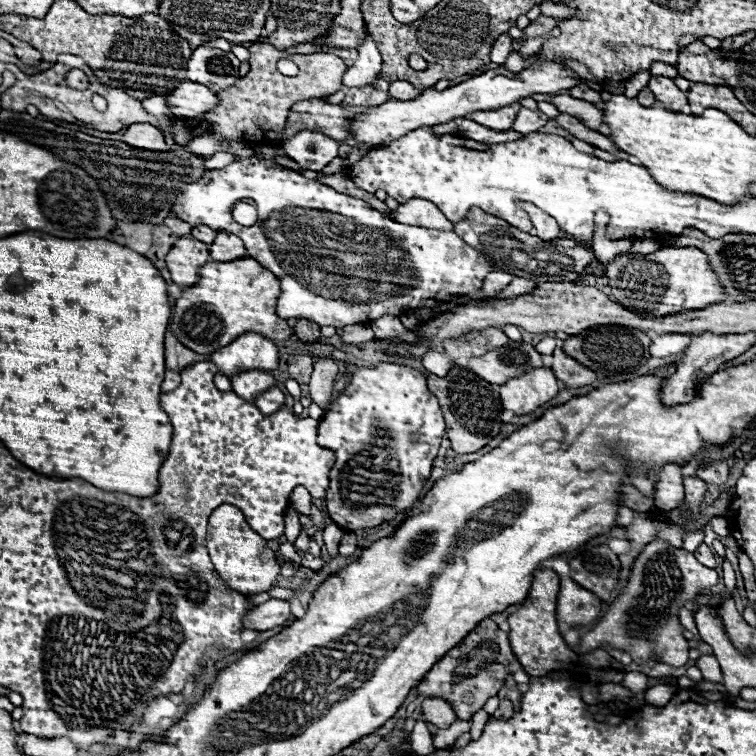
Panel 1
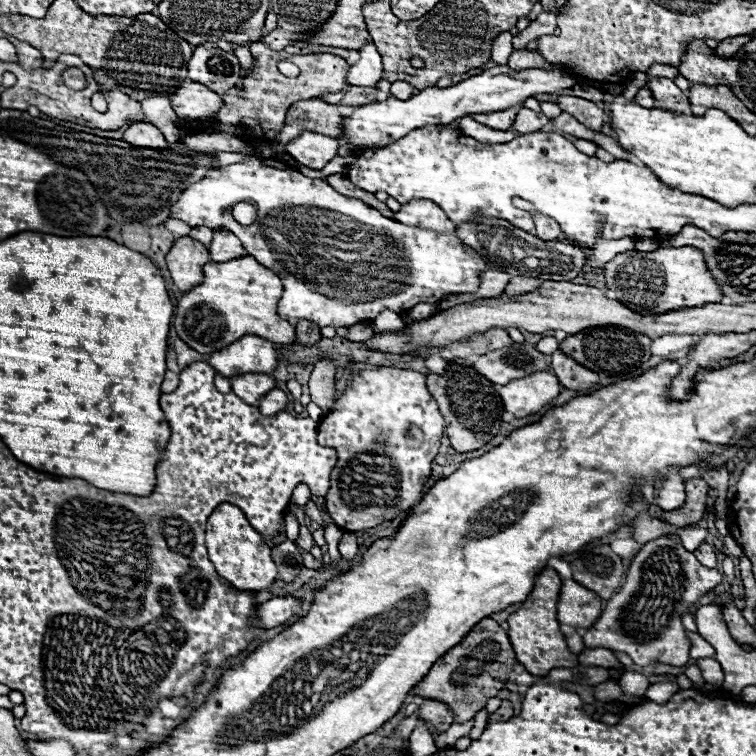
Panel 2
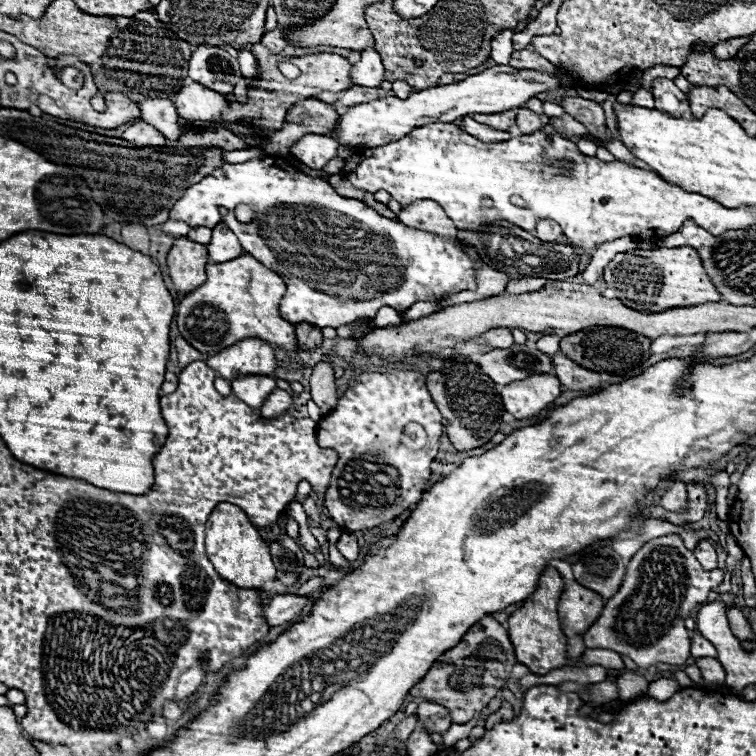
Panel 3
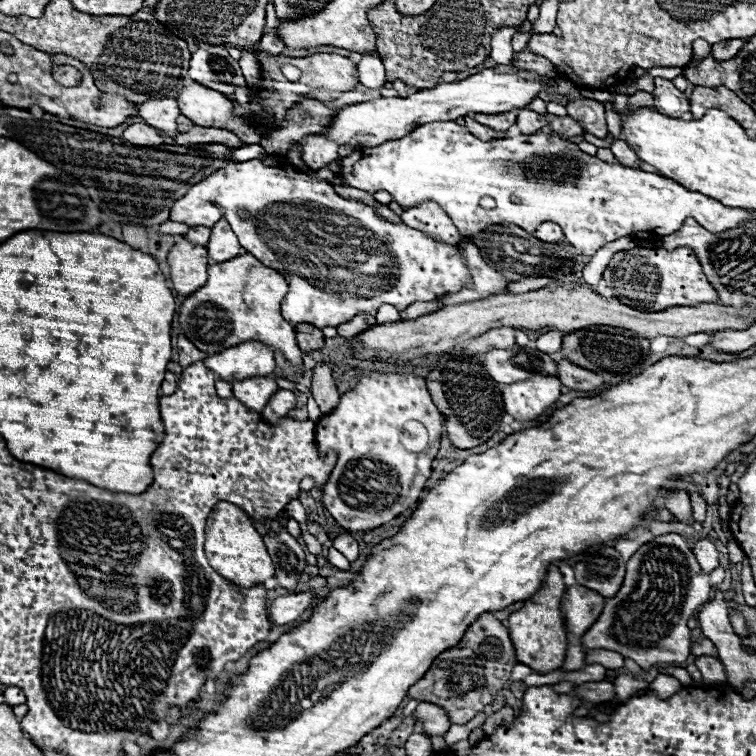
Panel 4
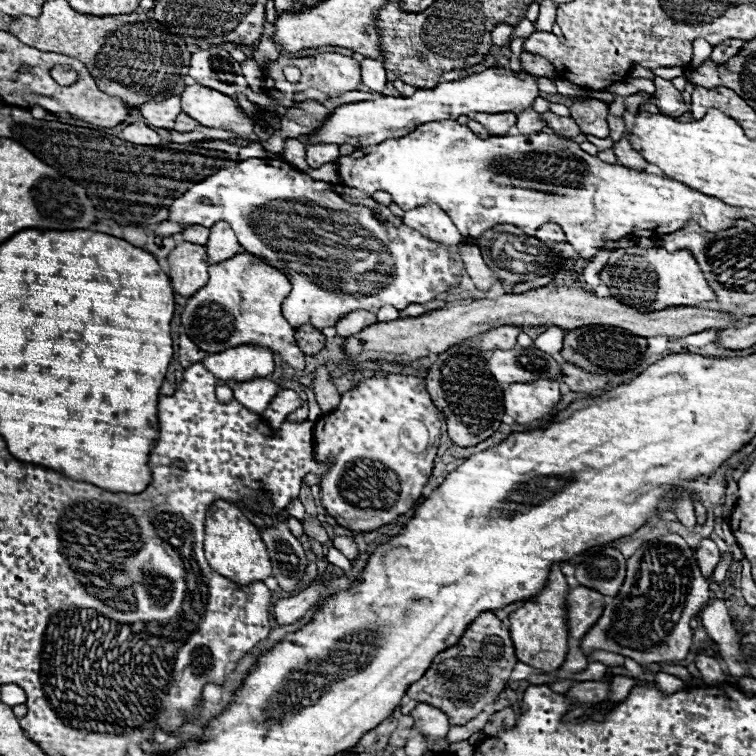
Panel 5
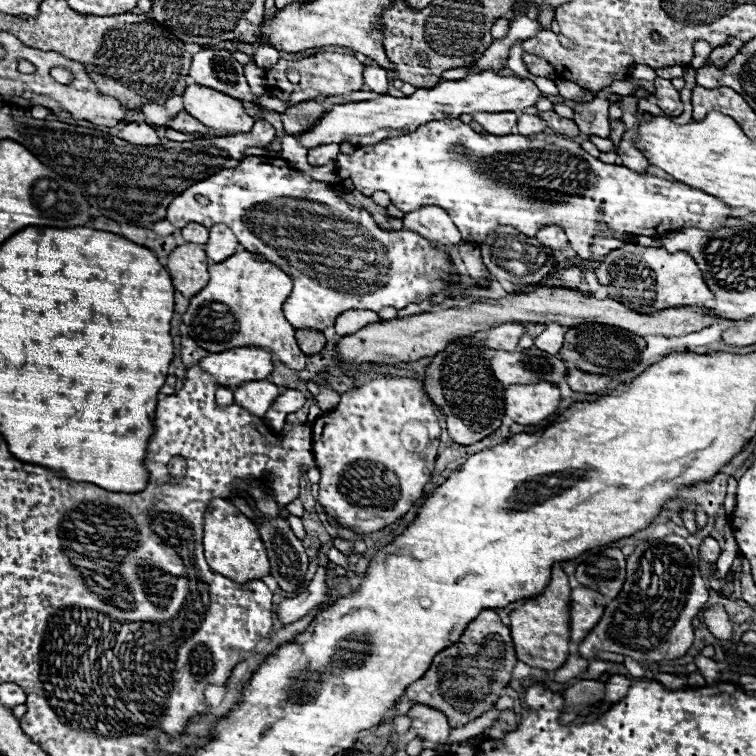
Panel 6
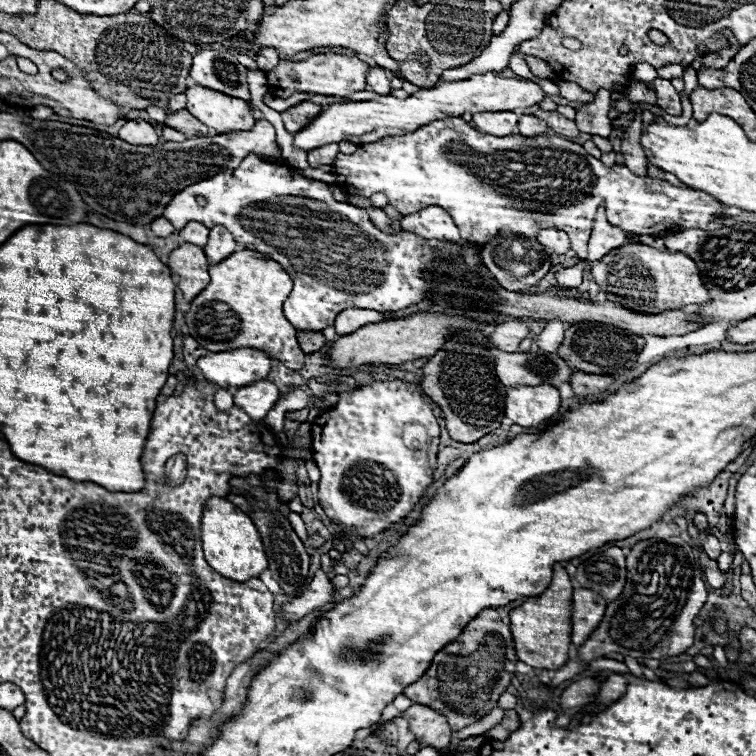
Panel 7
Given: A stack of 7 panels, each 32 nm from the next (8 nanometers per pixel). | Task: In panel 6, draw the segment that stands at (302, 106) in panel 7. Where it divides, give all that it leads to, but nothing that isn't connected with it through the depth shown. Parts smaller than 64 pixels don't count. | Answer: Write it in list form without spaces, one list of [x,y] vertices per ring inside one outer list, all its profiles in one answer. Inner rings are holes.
[[[314,100],[294,104],[282,114],[284,132],[290,136],[300,136],[300,132],[306,132],[308,128],[312,128],[316,120],[320,120],[320,116],[324,116],[324,106]]]

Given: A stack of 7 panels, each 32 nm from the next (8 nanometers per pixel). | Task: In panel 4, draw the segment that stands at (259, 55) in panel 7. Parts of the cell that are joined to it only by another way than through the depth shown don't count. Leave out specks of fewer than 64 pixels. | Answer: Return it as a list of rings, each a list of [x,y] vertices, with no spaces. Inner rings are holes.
[[[278,32],[264,34],[262,40],[260,40],[260,46],[262,46],[268,54],[276,54],[276,56],[284,50],[284,42],[278,38]]]

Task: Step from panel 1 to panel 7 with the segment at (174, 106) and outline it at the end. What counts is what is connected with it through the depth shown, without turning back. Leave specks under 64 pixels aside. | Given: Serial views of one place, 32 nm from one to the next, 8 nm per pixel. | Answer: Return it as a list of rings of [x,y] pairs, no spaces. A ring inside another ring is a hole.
[[[190,86],[184,94],[186,110],[202,124],[214,128],[218,134],[250,130],[256,124],[250,104],[244,100],[236,100],[234,96],[200,86]]]

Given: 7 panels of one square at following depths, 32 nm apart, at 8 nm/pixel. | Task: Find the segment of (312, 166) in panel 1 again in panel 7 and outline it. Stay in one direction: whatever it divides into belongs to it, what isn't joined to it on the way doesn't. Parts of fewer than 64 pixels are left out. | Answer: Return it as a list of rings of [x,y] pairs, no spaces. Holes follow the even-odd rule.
[[[326,144],[314,150],[308,150],[308,164],[318,168],[318,166],[328,166],[338,154],[338,144]]]

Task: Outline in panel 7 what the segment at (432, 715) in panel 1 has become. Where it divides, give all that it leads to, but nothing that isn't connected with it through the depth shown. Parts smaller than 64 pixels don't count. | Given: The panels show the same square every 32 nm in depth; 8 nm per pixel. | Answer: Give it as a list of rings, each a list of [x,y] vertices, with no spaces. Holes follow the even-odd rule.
[[[412,704],[402,716],[408,718],[410,732],[414,732],[422,746],[430,744],[432,748],[440,750],[450,744],[452,730],[440,712],[432,712],[432,708],[424,708],[422,704]]]

